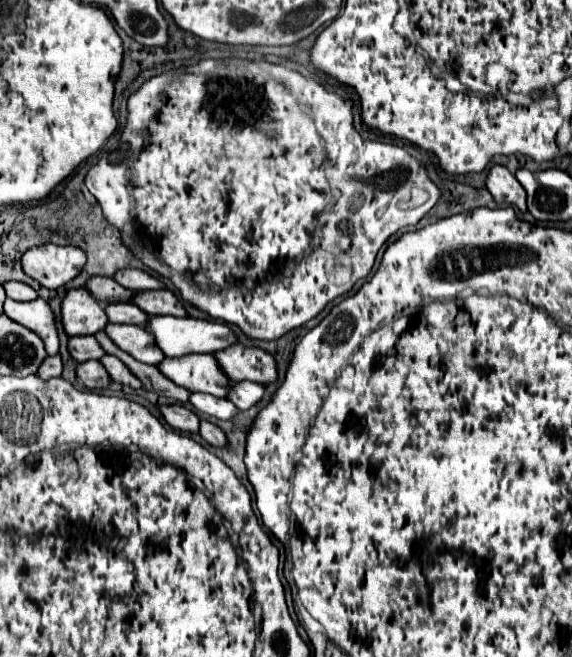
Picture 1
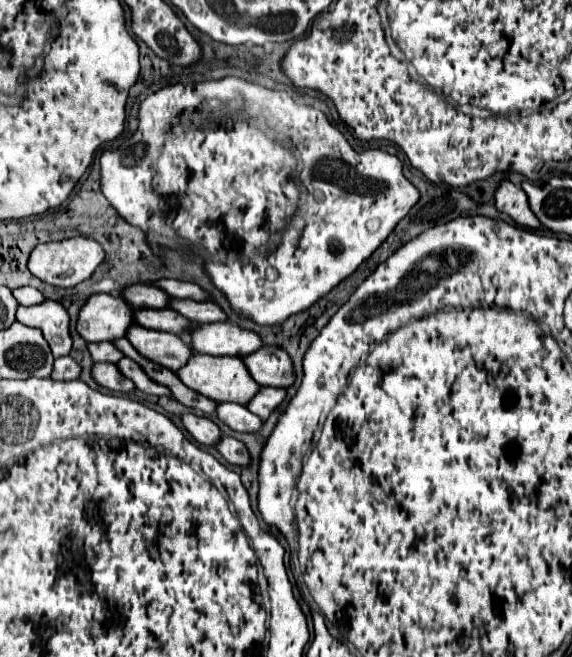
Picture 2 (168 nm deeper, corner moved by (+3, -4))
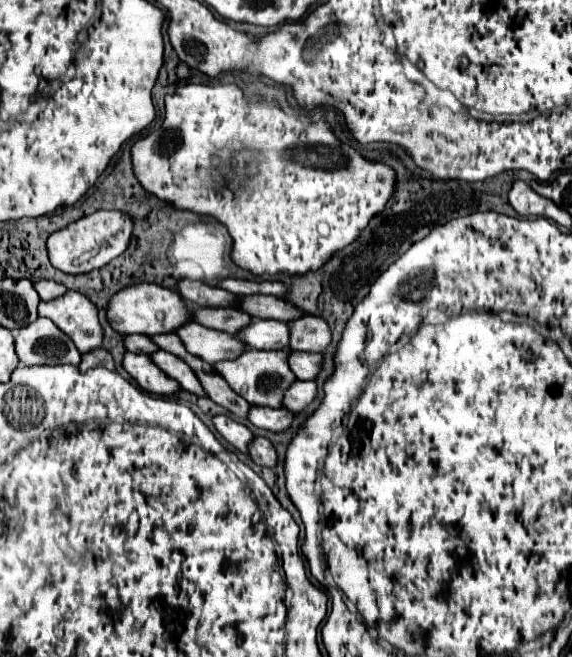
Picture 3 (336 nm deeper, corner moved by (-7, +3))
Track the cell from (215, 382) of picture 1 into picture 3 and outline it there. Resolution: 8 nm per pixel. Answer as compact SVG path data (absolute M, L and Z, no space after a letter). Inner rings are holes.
M247 349L247 351L243 351L239 357L235 357L231 361L217 361L213 367L215 367L215 371L219 371L223 375L223 379L229 383L229 387L235 393L239 393L251 405L281 407L279 401L283 399L283 393L287 391L291 381L295 381L295 375L291 373L291 369L287 365L285 349L283 351Z

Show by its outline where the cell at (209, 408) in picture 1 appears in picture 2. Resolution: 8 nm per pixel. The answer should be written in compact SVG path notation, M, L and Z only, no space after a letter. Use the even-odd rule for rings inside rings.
M233 402L219 404L217 416L223 424L227 424L235 432L259 432L263 426L263 420L257 414L249 412L245 406L233 404Z

